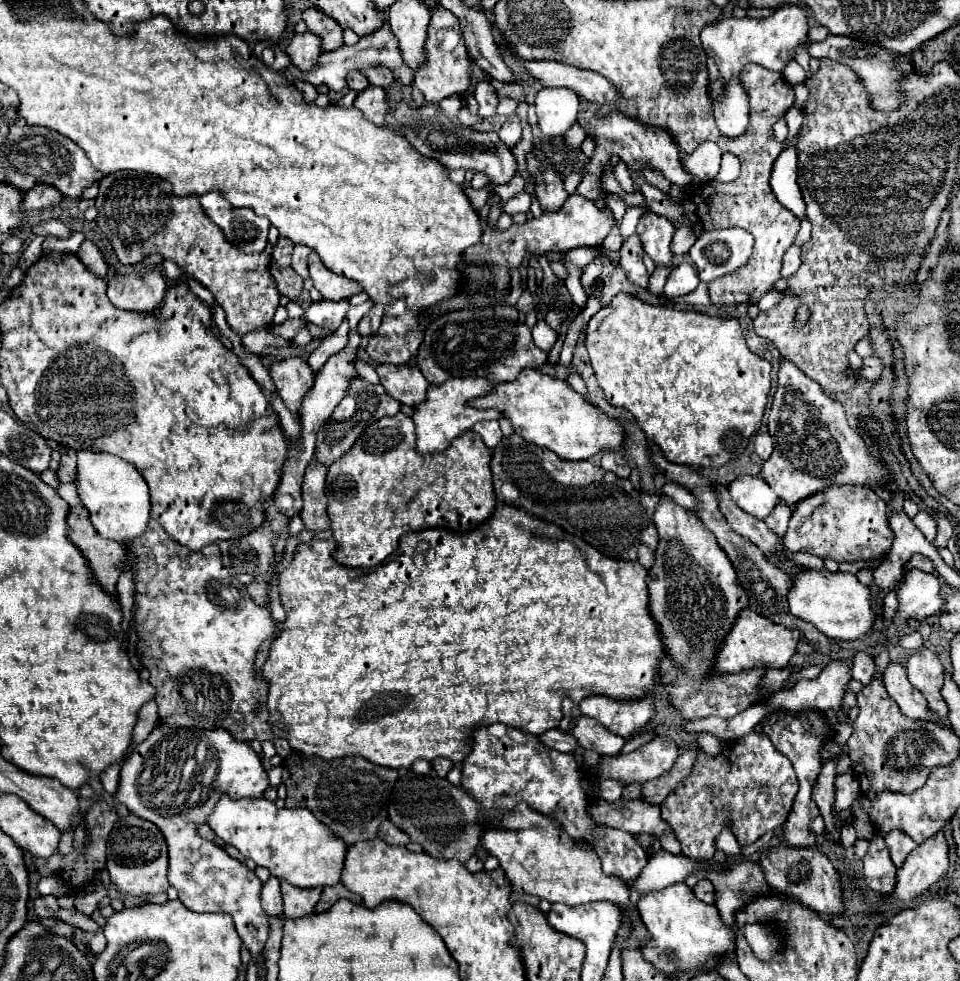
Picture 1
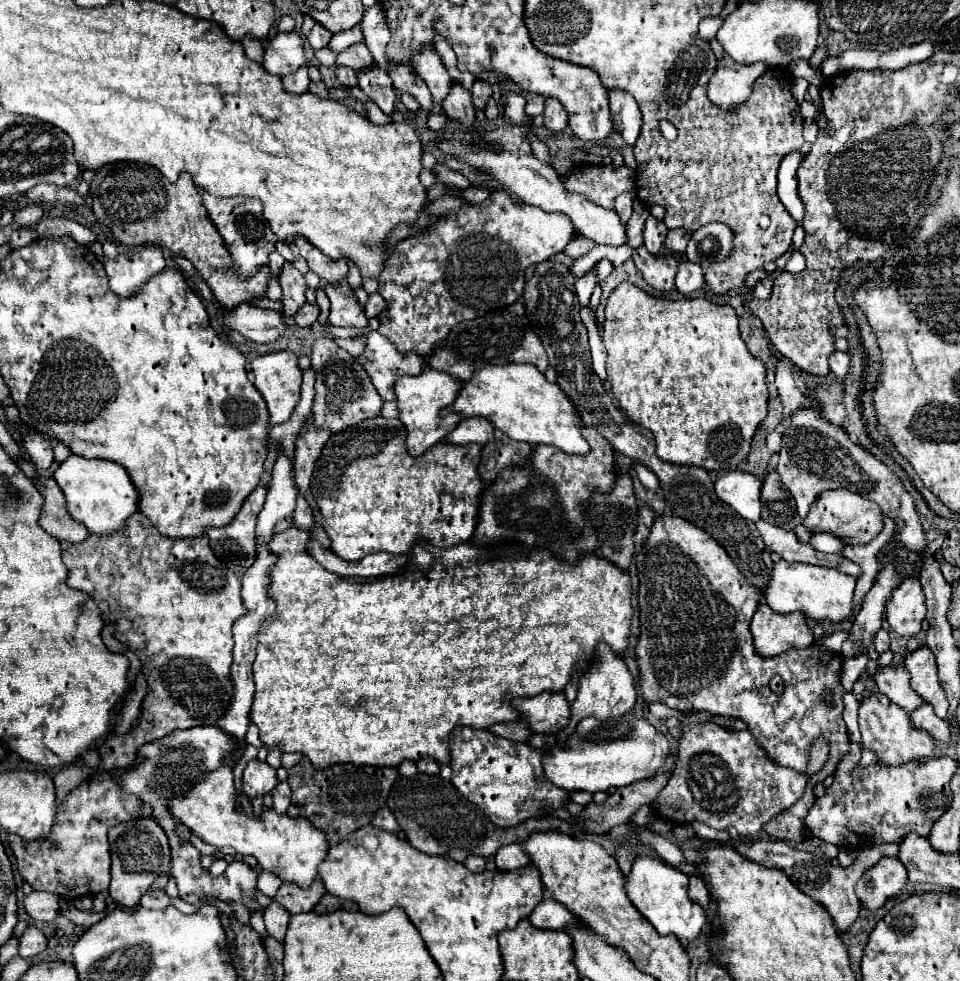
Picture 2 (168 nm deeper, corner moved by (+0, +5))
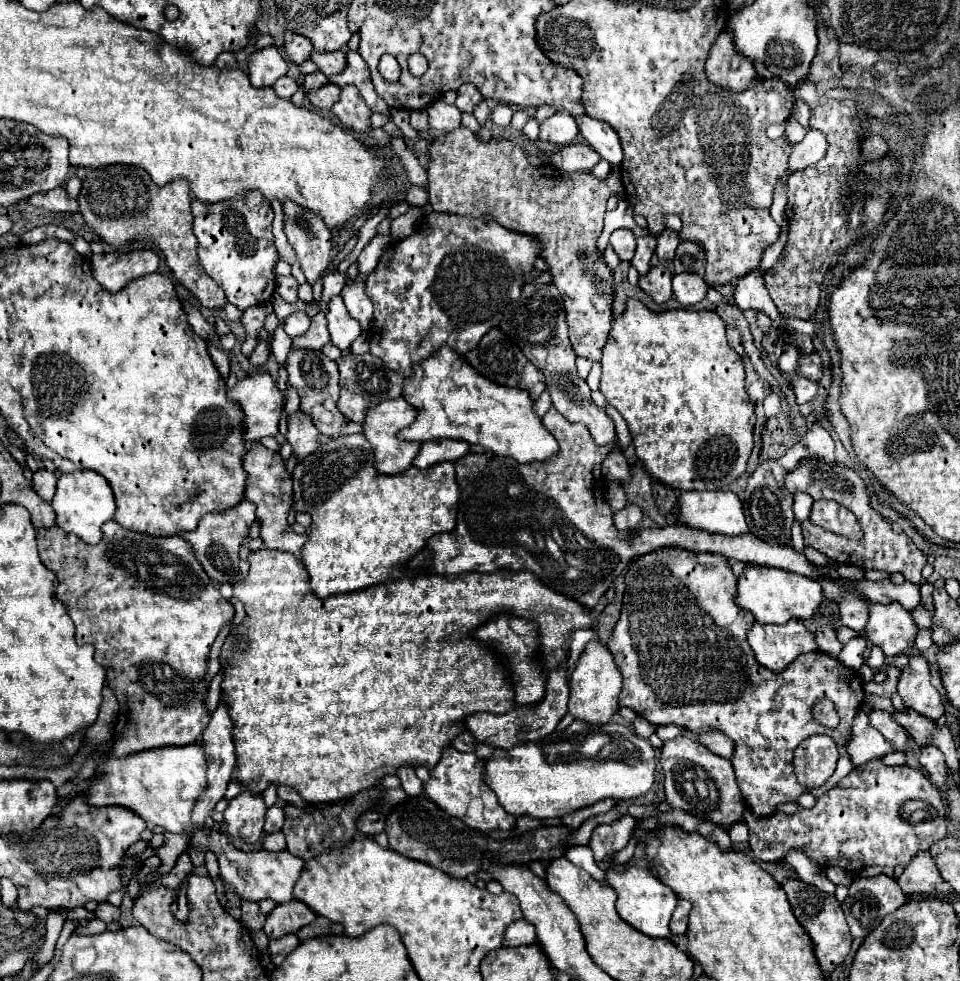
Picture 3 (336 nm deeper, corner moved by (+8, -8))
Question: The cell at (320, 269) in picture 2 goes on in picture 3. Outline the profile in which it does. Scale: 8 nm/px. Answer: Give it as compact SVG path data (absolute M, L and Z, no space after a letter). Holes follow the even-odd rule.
M294 202L284 204L284 232L290 246L296 252L296 260L306 276L308 284L314 284L324 276L332 260L332 232L326 228L320 216L296 206ZM302 216L312 226L312 234L304 232L294 218Z

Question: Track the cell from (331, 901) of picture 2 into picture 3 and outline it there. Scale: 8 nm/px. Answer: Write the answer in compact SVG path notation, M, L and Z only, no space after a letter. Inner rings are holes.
M318 916L312 924L300 928L300 932L296 932L296 936L300 940L306 940L310 936L322 936L322 934L344 934L344 926L336 924L336 922L330 922L328 918Z

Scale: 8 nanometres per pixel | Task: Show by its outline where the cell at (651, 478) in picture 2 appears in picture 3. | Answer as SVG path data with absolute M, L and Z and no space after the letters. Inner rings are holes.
M614 450L606 456L606 460L602 462L602 472L610 482L618 482L618 484L624 484L632 478L630 464L622 454L622 450Z

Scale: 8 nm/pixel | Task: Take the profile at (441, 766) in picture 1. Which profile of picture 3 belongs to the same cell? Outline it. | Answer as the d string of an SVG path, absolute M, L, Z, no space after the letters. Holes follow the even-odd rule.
M404 768L398 772L398 778L402 782L402 790L408 794L408 796L420 796L422 790L424 790L424 784L422 780L416 776L416 772L412 768Z

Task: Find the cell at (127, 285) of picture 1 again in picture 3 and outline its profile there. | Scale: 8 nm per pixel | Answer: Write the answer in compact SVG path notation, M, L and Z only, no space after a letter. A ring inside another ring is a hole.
M148 248L130 250L126 254L120 252L114 256L110 256L108 250L104 254L92 254L90 258L94 280L112 294L120 292L130 280L156 272L158 262L158 254Z

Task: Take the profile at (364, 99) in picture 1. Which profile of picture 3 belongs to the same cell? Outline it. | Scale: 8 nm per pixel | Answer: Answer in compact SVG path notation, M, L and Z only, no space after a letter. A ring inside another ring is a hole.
M346 48L346 58L348 58L348 64L346 64L346 70L338 76L332 76L330 82L338 84L338 86L356 86L360 90L360 96L364 98L364 102L368 104L368 108L372 112L378 112L378 114L388 114L390 108L384 104L384 100L376 94L374 90L374 84L370 80L370 72L368 72L368 64L364 64L362 56L358 52L352 52Z

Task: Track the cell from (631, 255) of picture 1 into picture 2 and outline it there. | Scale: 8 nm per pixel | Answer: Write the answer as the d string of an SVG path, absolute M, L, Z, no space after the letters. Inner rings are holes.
M644 247L634 249L634 263L642 273L644 281L660 291L674 289L674 277L680 265L680 257L674 253L666 255L648 255Z

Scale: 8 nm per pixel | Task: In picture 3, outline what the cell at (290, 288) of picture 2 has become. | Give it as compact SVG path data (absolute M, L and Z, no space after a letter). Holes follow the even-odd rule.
M260 340L260 344L254 348L254 352L252 352L252 356L250 356L252 364L254 364L254 366L262 366L262 364L266 362L266 358L268 358L268 350L270 350L268 340Z

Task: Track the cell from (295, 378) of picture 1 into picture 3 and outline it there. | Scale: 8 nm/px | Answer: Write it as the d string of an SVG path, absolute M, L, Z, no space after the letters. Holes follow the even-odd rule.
M256 372L254 376L238 380L236 386L228 390L228 396L238 402L246 414L246 442L278 434L284 398L270 372Z

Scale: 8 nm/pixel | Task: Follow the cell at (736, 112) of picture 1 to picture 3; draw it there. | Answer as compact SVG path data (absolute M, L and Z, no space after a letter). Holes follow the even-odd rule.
M724 30L716 38L706 60L706 76L708 82L730 92L744 92L752 80L758 78L758 72L750 60L744 60L744 56L734 50L732 32Z

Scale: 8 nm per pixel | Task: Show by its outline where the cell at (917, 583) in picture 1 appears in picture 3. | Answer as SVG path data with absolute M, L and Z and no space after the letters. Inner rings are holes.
M872 604L870 606L870 618L866 624L866 638L880 646L886 656L898 656L914 646L914 638L918 634L918 626L912 620L912 612L902 608L902 604Z

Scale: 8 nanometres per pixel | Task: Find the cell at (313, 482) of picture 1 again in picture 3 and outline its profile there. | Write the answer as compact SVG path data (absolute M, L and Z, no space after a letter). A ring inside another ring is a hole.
M296 412L294 416L288 418L288 434L286 440L292 446L292 454L296 456L296 460L304 460L306 456L310 456L312 452L316 452L316 448L320 448L320 440L318 440L320 432L316 430L316 426L312 424L312 420L304 414L304 412Z

